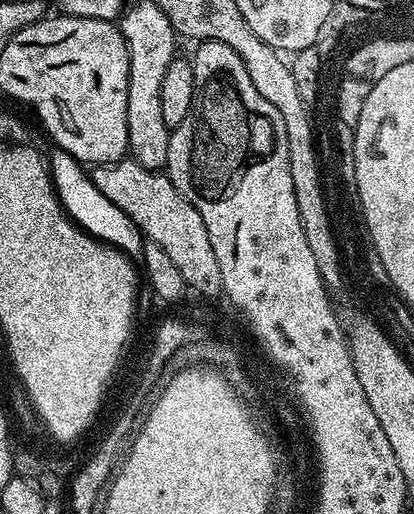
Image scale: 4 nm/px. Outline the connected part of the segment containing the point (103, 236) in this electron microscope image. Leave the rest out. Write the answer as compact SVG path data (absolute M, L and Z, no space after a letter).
M53 148L51 152L52 154L47 154L46 164L50 170L54 192L64 206L65 213L97 241L120 250L129 259L143 258L146 238L140 228L117 205L110 203L110 199L102 195L102 191L98 191L85 166L75 161L65 149Z

